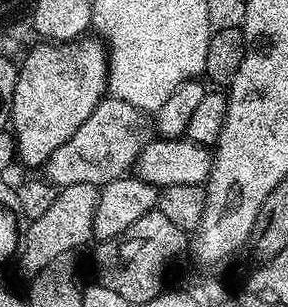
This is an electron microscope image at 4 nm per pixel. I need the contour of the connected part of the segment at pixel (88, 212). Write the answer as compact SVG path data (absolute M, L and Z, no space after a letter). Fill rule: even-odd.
M74 184L65 186L59 191L50 204L50 208L43 216L31 219L27 223L26 229L22 234L22 245L18 250L18 259L20 258L20 270L27 276L35 276L42 272L58 256L63 254L72 254L76 252L79 246L84 246L87 242L93 241L92 229L94 228L94 208L98 204L100 191L94 184Z

